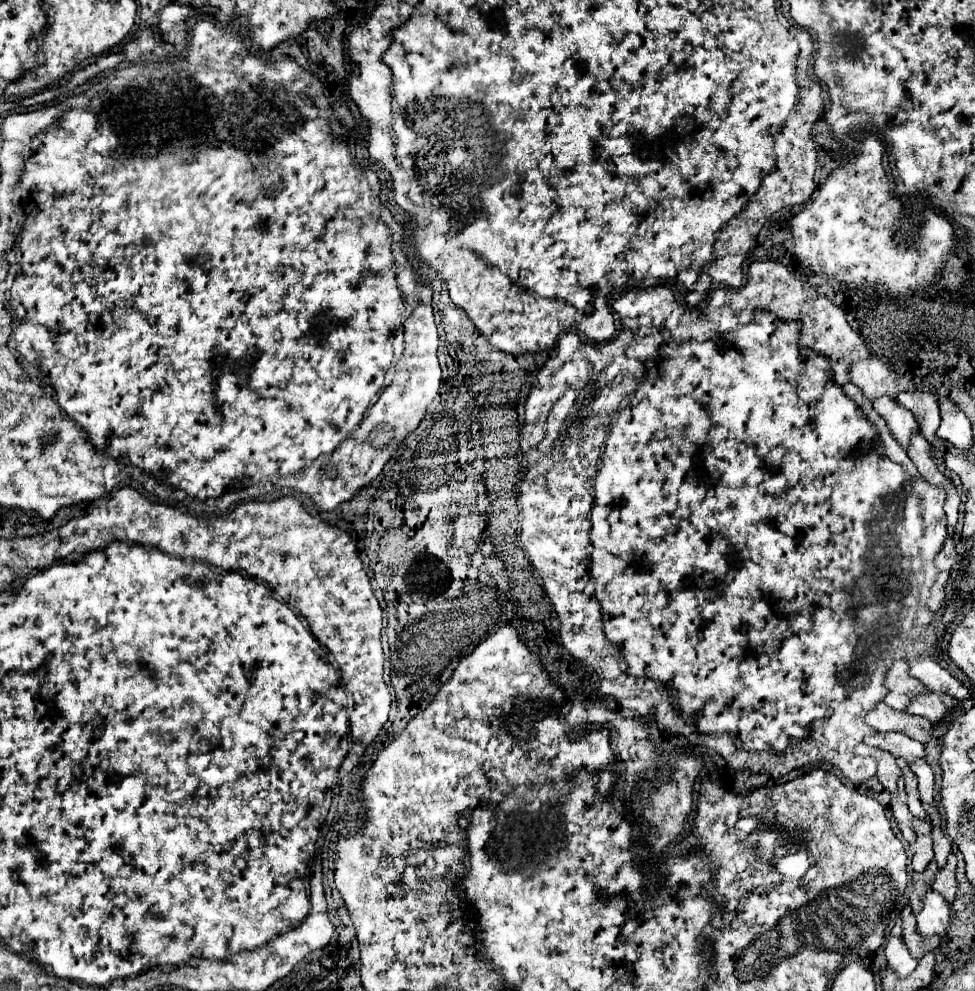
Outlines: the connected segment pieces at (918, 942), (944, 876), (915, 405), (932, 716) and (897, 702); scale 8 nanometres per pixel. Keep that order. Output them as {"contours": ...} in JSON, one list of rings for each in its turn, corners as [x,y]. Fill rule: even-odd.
{"contours":[[[[904,906],[900,916],[902,916],[902,922],[904,922],[902,924],[904,942],[906,942],[906,946],[908,946],[908,950],[914,958],[922,958],[926,952],[932,952],[940,944],[940,936],[930,936],[930,938],[920,936],[920,932],[916,930],[916,920],[914,920],[910,906]]],[[[950,854],[946,866],[936,872],[936,878],[934,878],[934,884],[932,884],[932,890],[942,894],[948,904],[952,904],[954,896],[956,896],[956,878],[954,878],[954,872],[956,872],[956,856]]],[[[900,392],[896,396],[896,402],[900,402],[904,408],[914,412],[916,422],[920,426],[920,434],[928,442],[936,442],[936,428],[940,424],[940,410],[938,400],[934,394],[928,392]]],[[[926,690],[922,692],[920,696],[916,696],[916,700],[912,700],[912,704],[908,704],[906,712],[908,714],[918,714],[918,716],[924,716],[928,718],[930,722],[938,722],[942,720],[942,716],[952,710],[954,706],[958,704],[956,698],[948,696],[948,694],[938,694],[938,692],[932,692],[932,690]],[[944,698],[944,702],[942,702]]],[[[894,660],[890,670],[886,672],[884,686],[888,690],[884,702],[894,710],[904,710],[906,704],[924,690],[924,684],[908,674],[908,662],[906,660]]]]}

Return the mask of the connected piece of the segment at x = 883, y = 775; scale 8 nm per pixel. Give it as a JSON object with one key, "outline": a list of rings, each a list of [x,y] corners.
{"outline":[[[858,744],[854,748],[854,752],[858,756],[872,756],[878,760],[878,780],[882,782],[882,786],[888,790],[888,792],[896,792],[896,780],[900,778],[900,768],[896,766],[896,758],[892,754],[888,754],[886,750],[880,750],[880,748],[872,748],[872,746],[866,746],[866,744]]]}

